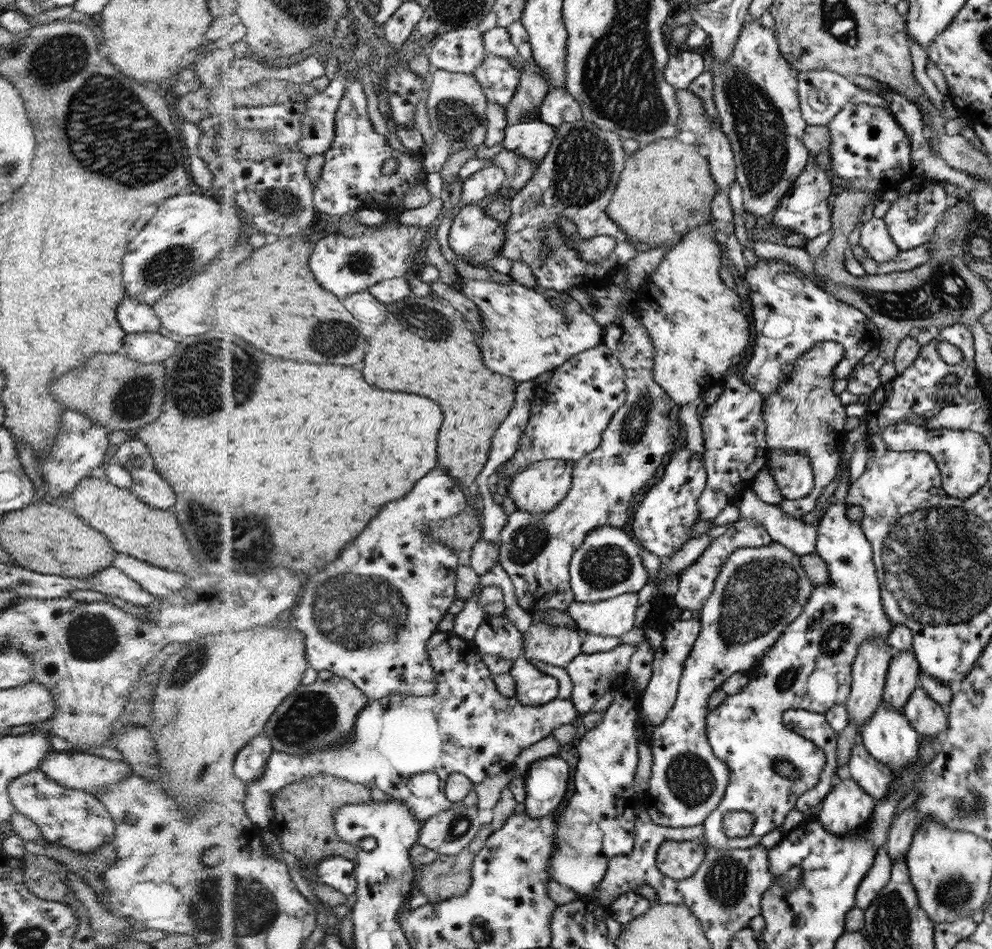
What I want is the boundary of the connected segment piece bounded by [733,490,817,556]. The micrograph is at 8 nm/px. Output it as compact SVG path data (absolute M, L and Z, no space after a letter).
M752 490L740 491L733 502L740 511L739 519L761 522L772 539L800 556L815 552L817 527L788 516L778 505L758 499Z

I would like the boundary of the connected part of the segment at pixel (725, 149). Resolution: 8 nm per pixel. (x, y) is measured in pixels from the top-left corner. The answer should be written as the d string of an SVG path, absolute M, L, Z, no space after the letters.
M688 89L677 90L677 101L682 105L682 130L688 130L696 135L695 143L703 151L708 158L709 166L712 168L713 178L716 180L717 187L723 192L728 192L733 186L733 182L737 180L737 163L734 158L732 143L729 141L728 135L721 130L720 124L713 122L707 114L699 96L696 96Z

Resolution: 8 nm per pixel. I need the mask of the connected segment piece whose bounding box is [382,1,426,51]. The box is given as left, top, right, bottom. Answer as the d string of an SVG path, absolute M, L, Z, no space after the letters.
M408 1L385 24L382 33L394 46L395 51L401 51L411 40L417 26L425 18L425 13L425 7L419 1Z

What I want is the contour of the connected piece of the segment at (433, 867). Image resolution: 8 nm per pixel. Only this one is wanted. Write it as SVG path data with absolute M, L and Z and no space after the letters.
M492 822L483 824L465 852L456 856L440 855L436 862L426 865L418 882L418 892L427 895L429 903L440 904L468 895L473 880L473 858L482 850L492 833Z

